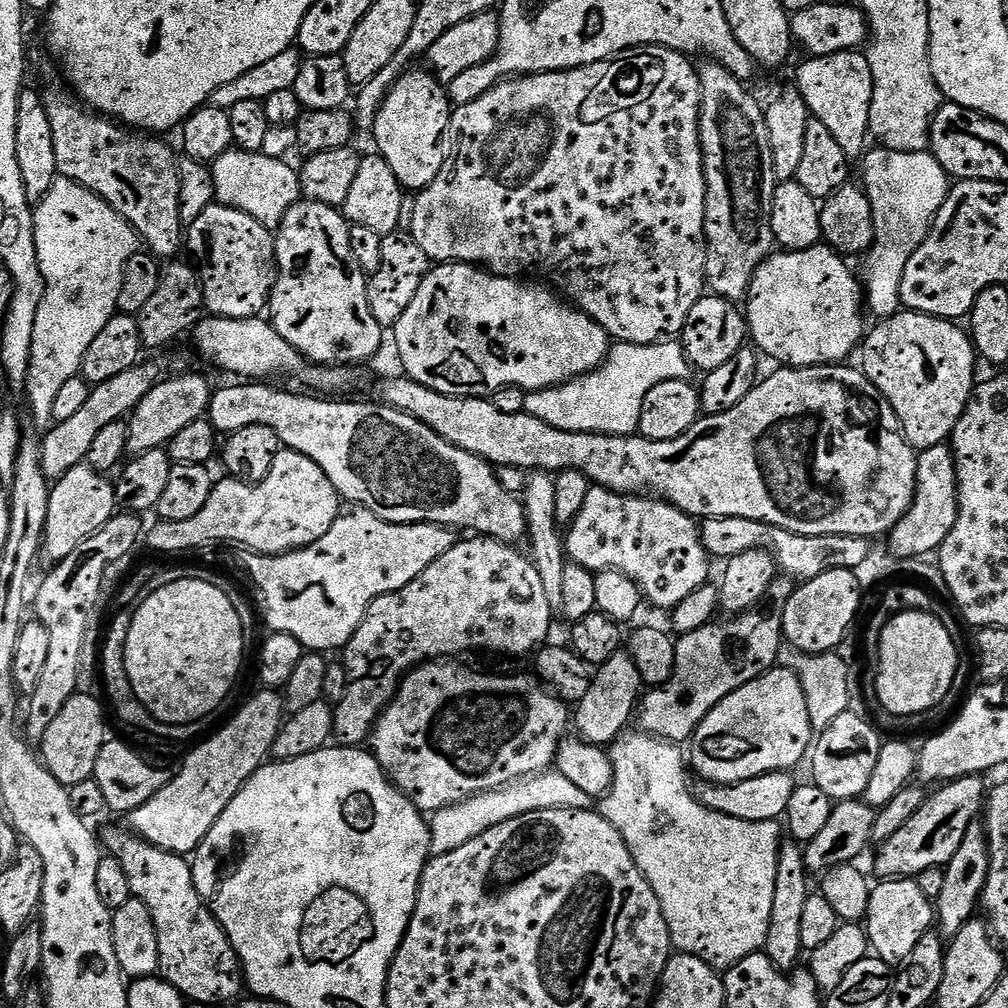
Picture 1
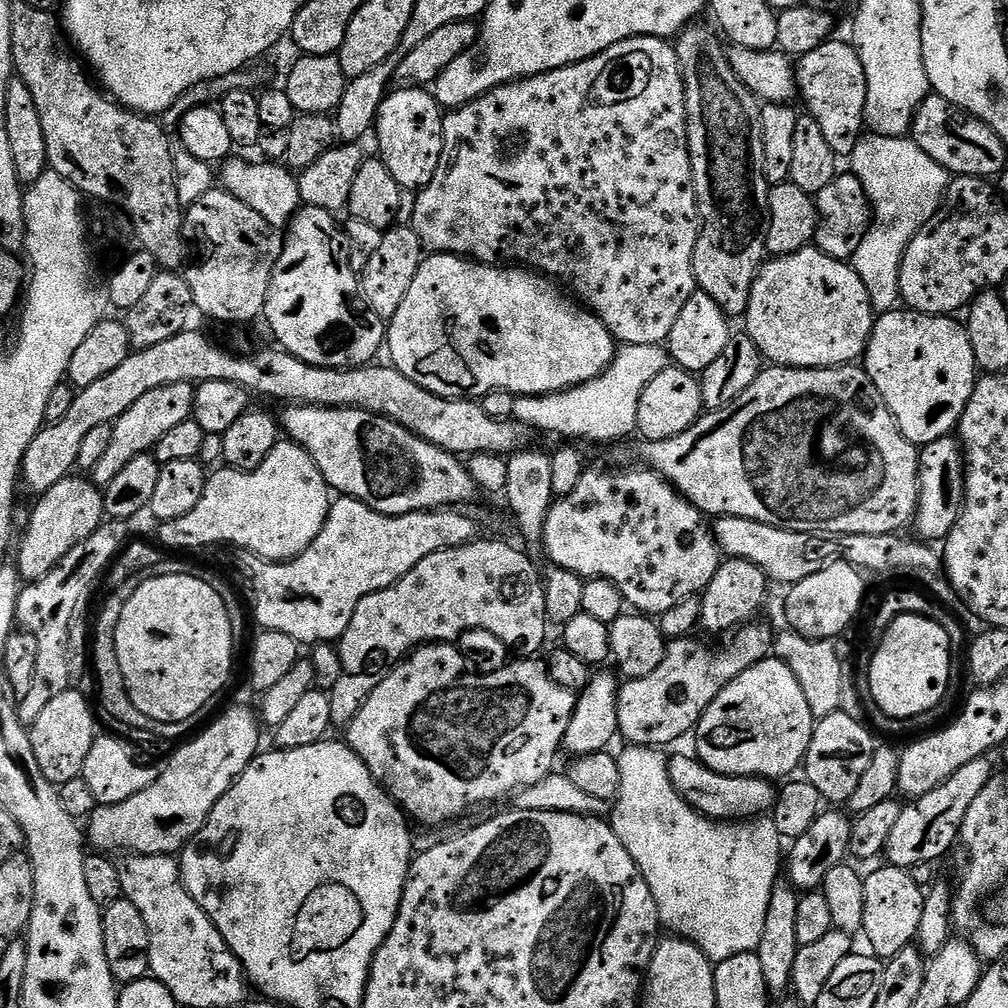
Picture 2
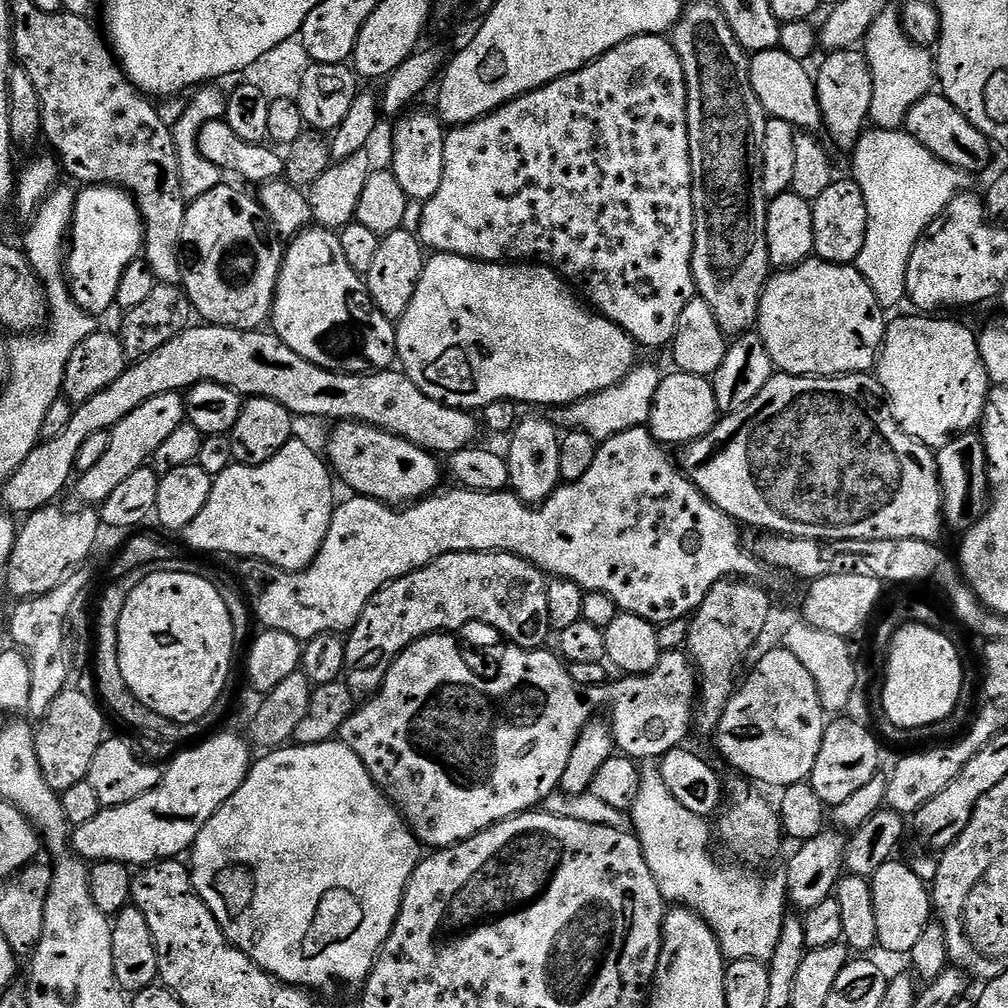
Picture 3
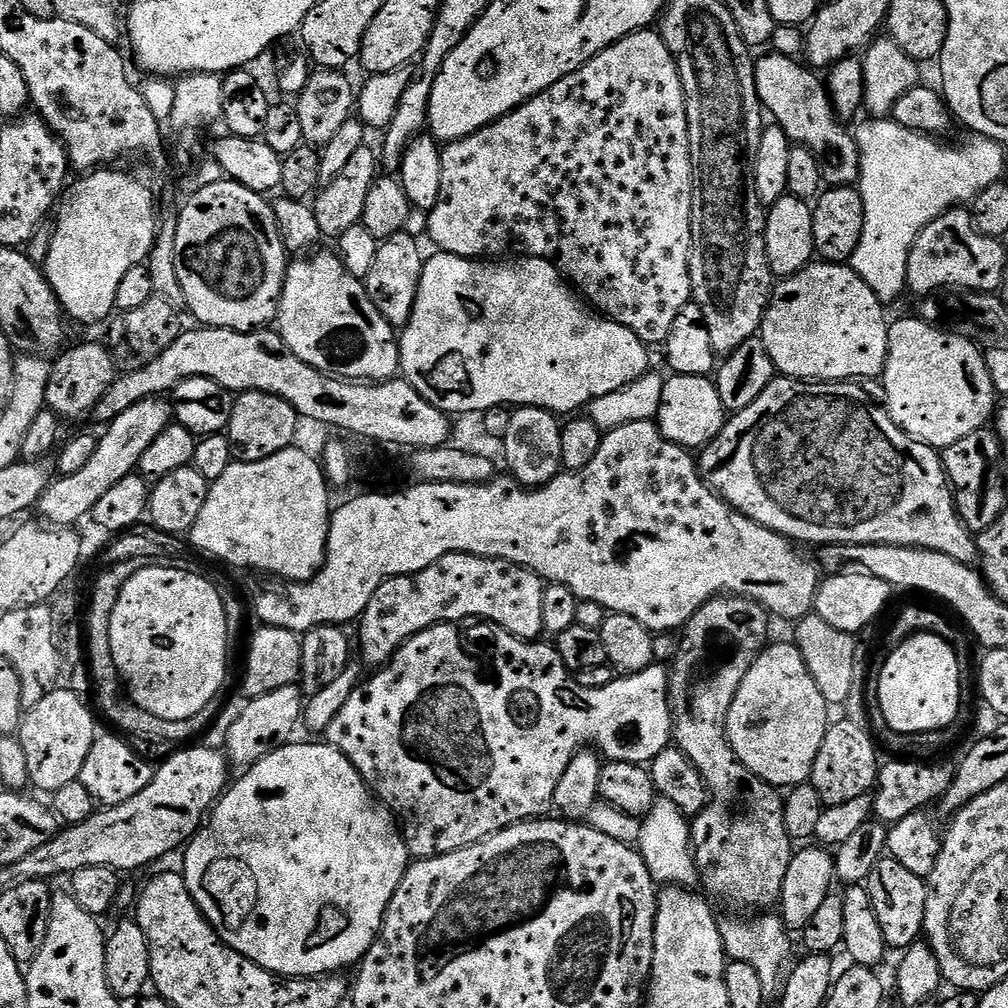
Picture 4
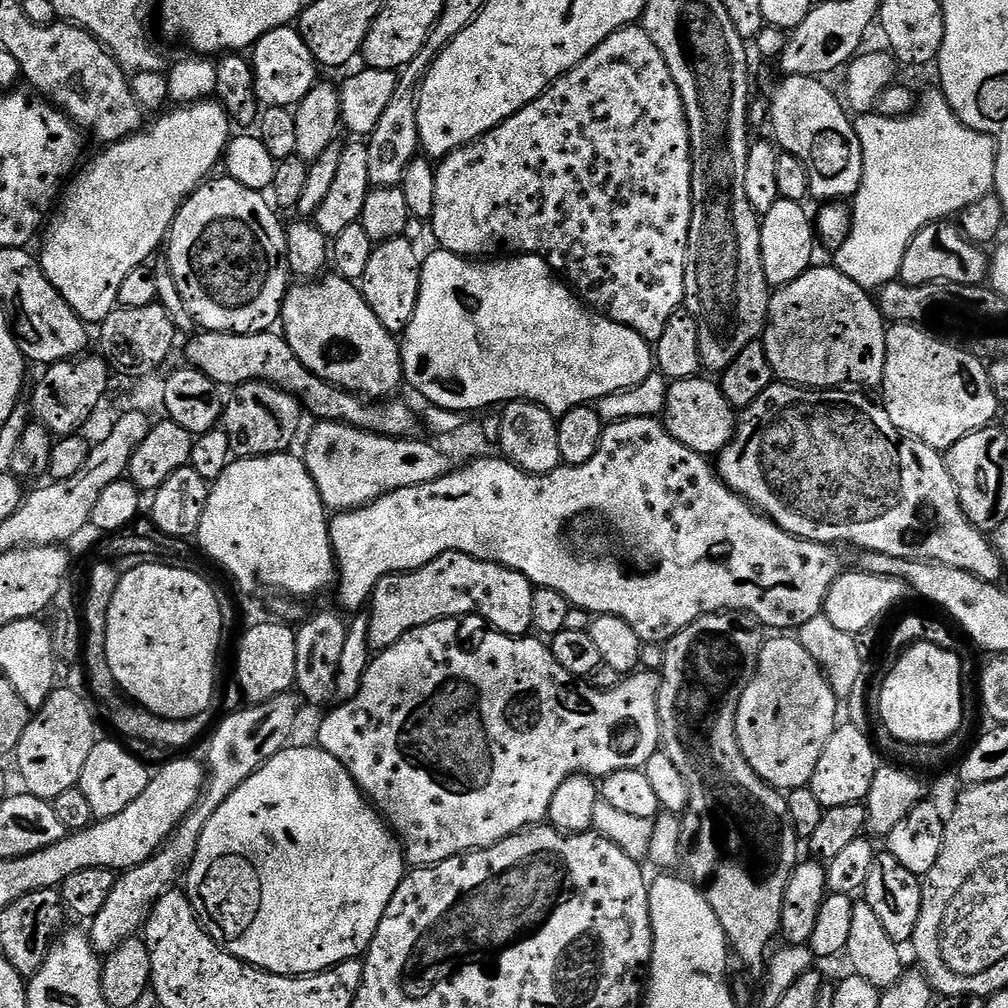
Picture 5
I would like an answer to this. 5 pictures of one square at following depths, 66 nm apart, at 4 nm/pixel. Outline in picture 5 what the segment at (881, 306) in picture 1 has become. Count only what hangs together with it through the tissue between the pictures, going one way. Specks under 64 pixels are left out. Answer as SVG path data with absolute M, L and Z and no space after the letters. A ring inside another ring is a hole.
M933 90L925 96L921 95L918 100L918 107L914 114L906 116L882 116L879 114L860 114L855 117L856 133L858 140L862 146L862 158L864 159L864 173L862 174L862 182L860 190L854 197L854 209L852 213L852 230L851 236L847 239L847 243L840 245L835 249L836 260L834 266L842 274L846 274L846 278L850 278L854 282L858 282L858 286L869 290L879 290L885 288L893 280L899 277L902 270L902 258L906 258L906 250L910 246L910 242L917 234L928 224L947 221L949 218L955 217L964 208L970 207L972 204L978 204L985 196L989 195L996 187L996 153L998 145L992 137L984 132L979 132L973 128L967 128L960 119L956 117L956 112L948 104L943 92Z

